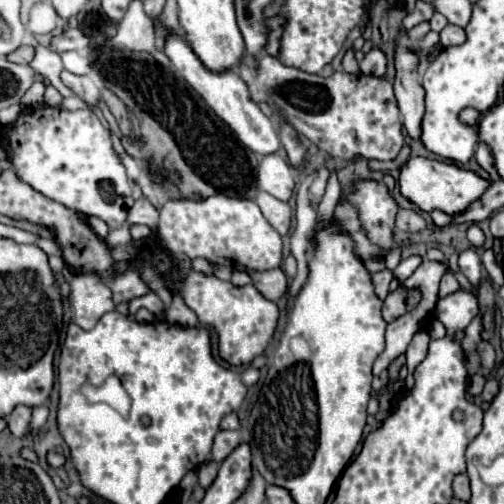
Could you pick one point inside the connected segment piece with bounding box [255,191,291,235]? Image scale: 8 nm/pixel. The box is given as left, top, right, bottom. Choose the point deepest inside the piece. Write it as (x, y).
(278, 213)

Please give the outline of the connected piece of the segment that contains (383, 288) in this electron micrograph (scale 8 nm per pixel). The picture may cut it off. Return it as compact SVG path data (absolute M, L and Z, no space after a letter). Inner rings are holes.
M383 269L379 273L373 275L373 285L375 285L375 293L385 299L385 295L389 293L389 281L393 279L393 273L389 269Z

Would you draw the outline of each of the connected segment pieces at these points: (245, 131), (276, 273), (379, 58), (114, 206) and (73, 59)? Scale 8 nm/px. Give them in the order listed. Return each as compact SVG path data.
M173 35L167 39L165 55L173 61L175 71L205 99L205 103L215 111L215 115L219 115L219 119L223 119L237 133L239 141L245 147L251 147L251 151L255 151L261 157L277 153L281 149L281 141L275 133L273 121L251 99L251 93L247 91L247 83L243 83L243 79L237 71L225 71L225 73L207 71L201 65L201 61L197 59L197 55L191 51L191 47L185 43L185 39L179 35Z
M279 267L269 271L251 271L249 275L259 293L269 301L279 301L287 293L287 277Z
M373 47L365 59L359 63L363 75L373 75L373 77L383 77L387 73L387 57L379 47Z
M41 105L21 111L19 119L3 129L1 145L21 181L45 197L83 215L103 219L109 229L119 229L133 205L125 167L113 151L109 131L89 109L67 111Z
M67 51L61 55L61 59L63 59L63 67L75 75L87 75L91 71L91 63L77 51Z

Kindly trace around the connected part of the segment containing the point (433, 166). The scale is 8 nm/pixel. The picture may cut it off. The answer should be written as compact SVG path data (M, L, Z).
M409 157L407 163L399 169L399 191L405 199L417 205L421 211L431 213L433 209L441 209L445 213L461 213L465 211L481 193L489 187L489 183L477 177L471 171L459 169L453 163L431 161L425 157Z

